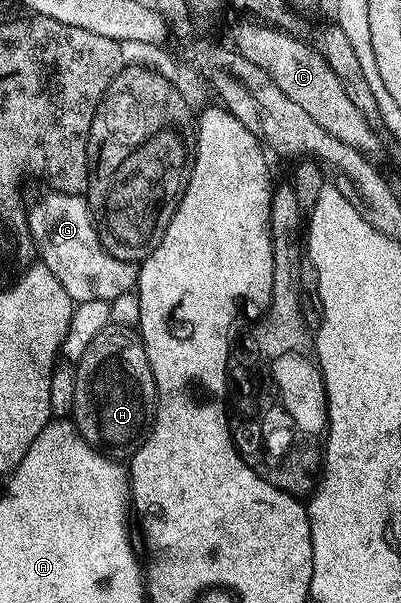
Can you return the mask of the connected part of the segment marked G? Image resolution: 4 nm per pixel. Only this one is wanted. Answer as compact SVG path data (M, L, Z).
M50 192L47 195L43 202L35 204L34 211L30 214L30 222L28 221L28 233L34 237L35 249L38 256L41 256L39 258L41 263L56 276L70 298L76 304L87 303L88 300L116 302L116 299L124 294L129 291L131 293L137 287L139 269L135 263L122 261L108 253L102 245L101 235L98 227L94 225L94 217L90 214L85 197L57 192Z

